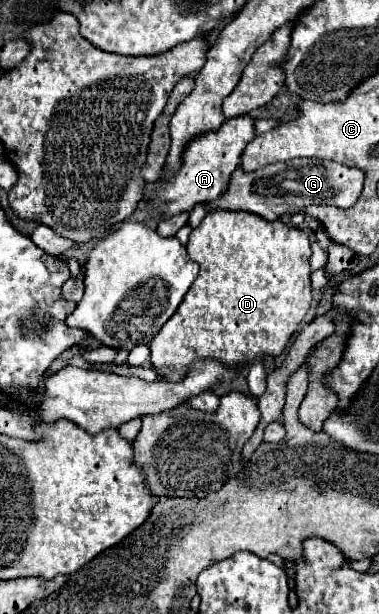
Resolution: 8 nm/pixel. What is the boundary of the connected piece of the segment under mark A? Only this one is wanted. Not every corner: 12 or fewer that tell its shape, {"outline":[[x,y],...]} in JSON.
{"outline":[[254,117],[196,137],[182,169],[158,183],[160,215],[192,211],[228,189],[256,137]]}

